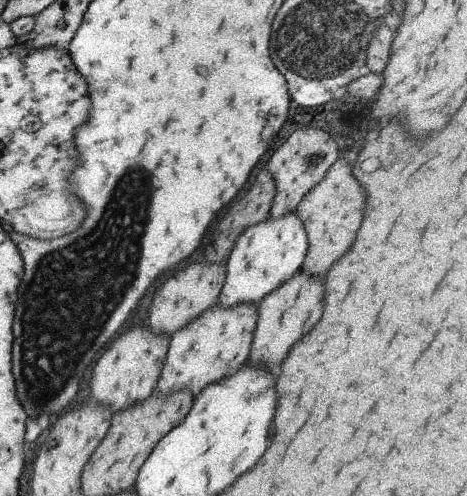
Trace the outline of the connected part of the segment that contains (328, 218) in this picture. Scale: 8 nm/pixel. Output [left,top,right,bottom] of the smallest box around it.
[295,158,364,276]

